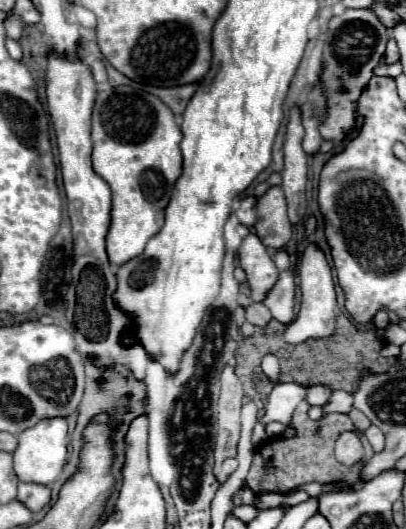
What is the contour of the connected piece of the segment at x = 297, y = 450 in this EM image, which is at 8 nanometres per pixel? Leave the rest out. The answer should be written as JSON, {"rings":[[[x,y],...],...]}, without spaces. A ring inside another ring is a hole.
{"rings":[[[326,414],[320,420],[294,418],[294,428],[296,428],[296,434],[292,438],[280,436],[280,438],[268,440],[264,446],[258,446],[258,450],[254,452],[254,460],[246,476],[246,486],[256,496],[262,496],[268,492],[288,494],[308,482],[348,480],[348,484],[362,484],[362,478],[360,478],[362,464],[346,468],[334,458],[336,438],[346,430],[354,430],[354,422],[346,414]]]}

